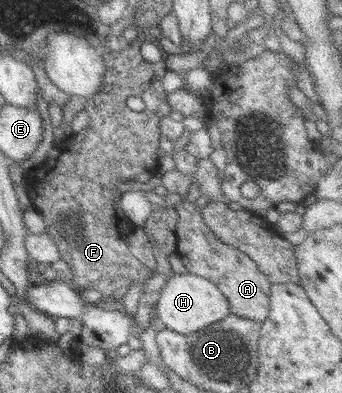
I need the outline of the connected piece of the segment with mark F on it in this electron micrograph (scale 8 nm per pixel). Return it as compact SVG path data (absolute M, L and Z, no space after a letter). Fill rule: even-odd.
M129 41L128 44L124 44L124 47L121 50L114 50L107 54L106 59L108 61L109 69L106 71L104 76L104 85L102 86L102 91L99 94L96 94L94 98L87 99L84 110L87 111L89 115L89 124L87 128L80 130L79 132L73 133L71 136L68 136L65 140L62 140L59 143L55 143L52 146L52 150L47 155L47 158L42 164L39 164L37 167L32 166L31 170L27 171L25 183L30 188L30 200L32 202L35 211L39 213L44 219L46 227L46 232L49 237L53 238L57 249L59 250L59 255L61 260L65 261L69 265L68 272L68 282L74 288L75 291L83 292L85 289L93 289L99 292L102 296L102 301L108 305L108 307L120 306L120 303L123 300L125 294L129 290L129 287L133 283L144 283L150 277L154 276L154 272L151 272L149 268L145 268L141 262L135 256L132 256L129 252L129 248L126 244L127 234L133 230L133 225L128 221L125 214L122 212L122 209L119 208L119 198L121 199L122 193L119 191L119 186L123 183L129 183L130 180L137 180L137 182L148 182L151 178L158 174L158 160L157 152L160 150L160 120L169 115L172 111L168 100L166 99L167 93L163 90L161 79L163 75L168 71L163 64L160 63L150 63L145 61L140 54L140 51L137 47L132 47ZM128 96L139 96L144 101L145 109L141 112L136 112L129 107L127 107L125 101Z

